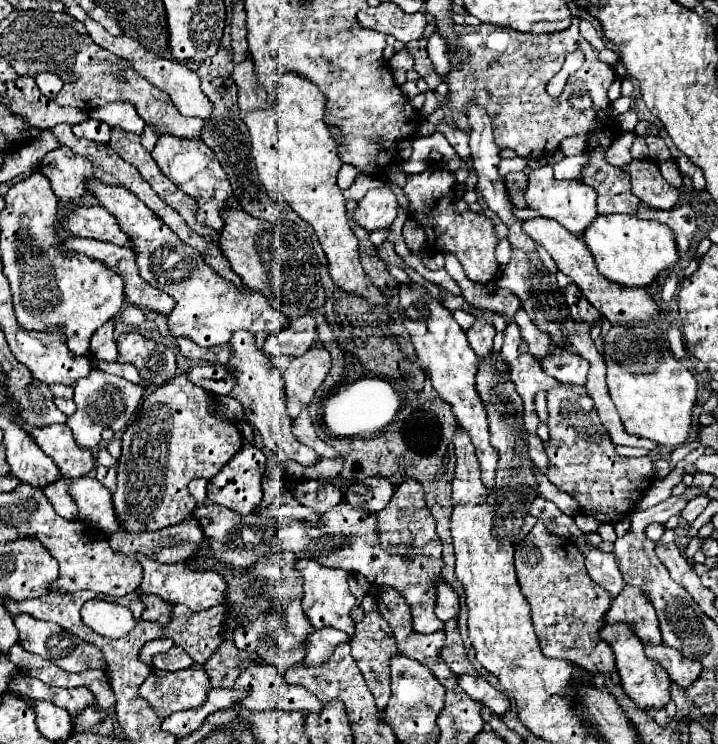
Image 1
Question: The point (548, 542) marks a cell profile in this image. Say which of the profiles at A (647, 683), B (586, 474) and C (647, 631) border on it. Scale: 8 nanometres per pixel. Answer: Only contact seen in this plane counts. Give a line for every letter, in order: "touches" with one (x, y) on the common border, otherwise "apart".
A: touches (609, 646)
B: apart
C: touches (608, 610)

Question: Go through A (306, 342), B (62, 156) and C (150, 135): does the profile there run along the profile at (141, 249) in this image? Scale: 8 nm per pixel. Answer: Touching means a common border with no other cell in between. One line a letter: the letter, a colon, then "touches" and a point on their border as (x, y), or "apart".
A: touches (281, 329)
B: touches (86, 184)
C: apart

